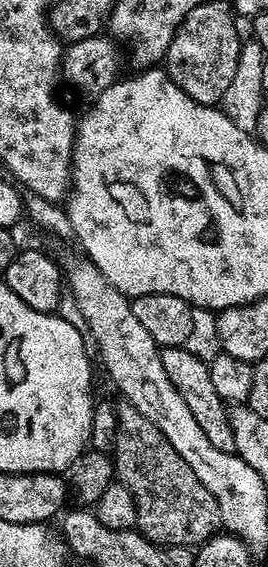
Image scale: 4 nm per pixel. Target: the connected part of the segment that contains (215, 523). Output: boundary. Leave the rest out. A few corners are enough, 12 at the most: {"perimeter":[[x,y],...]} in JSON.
{"perimeter":[[118,404],[111,456],[158,547],[222,528],[215,495],[155,423]]}

